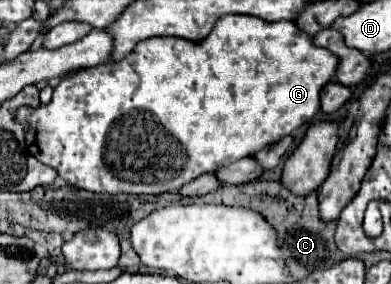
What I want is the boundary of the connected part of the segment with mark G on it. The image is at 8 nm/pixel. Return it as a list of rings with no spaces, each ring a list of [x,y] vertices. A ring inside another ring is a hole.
[[[223,16],[213,26],[211,34],[205,40],[191,42],[185,38],[147,38],[139,42],[135,50],[119,62],[105,62],[95,68],[81,68],[75,74],[63,78],[57,88],[53,90],[53,100],[47,106],[39,106],[37,110],[21,108],[17,114],[19,122],[29,124],[27,132],[27,150],[43,164],[55,168],[63,180],[73,184],[75,188],[85,188],[89,192],[107,192],[107,194],[163,194],[163,192],[177,192],[181,184],[205,174],[223,168],[225,164],[237,162],[253,152],[275,144],[279,138],[293,134],[299,126],[309,122],[315,112],[321,108],[319,92],[321,88],[333,78],[337,70],[337,58],[325,48],[317,48],[311,42],[311,36],[301,32],[293,22],[279,20],[279,22],[265,22],[253,16]]]

